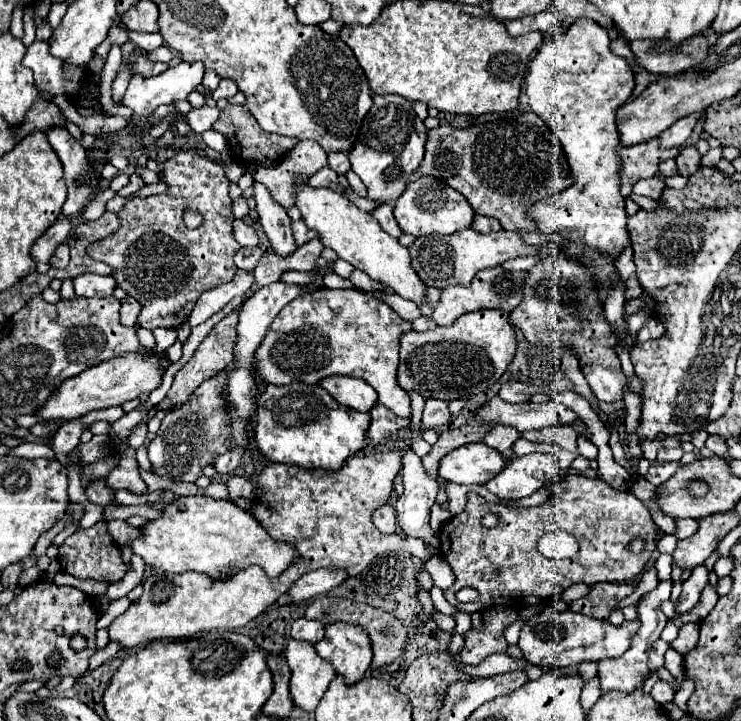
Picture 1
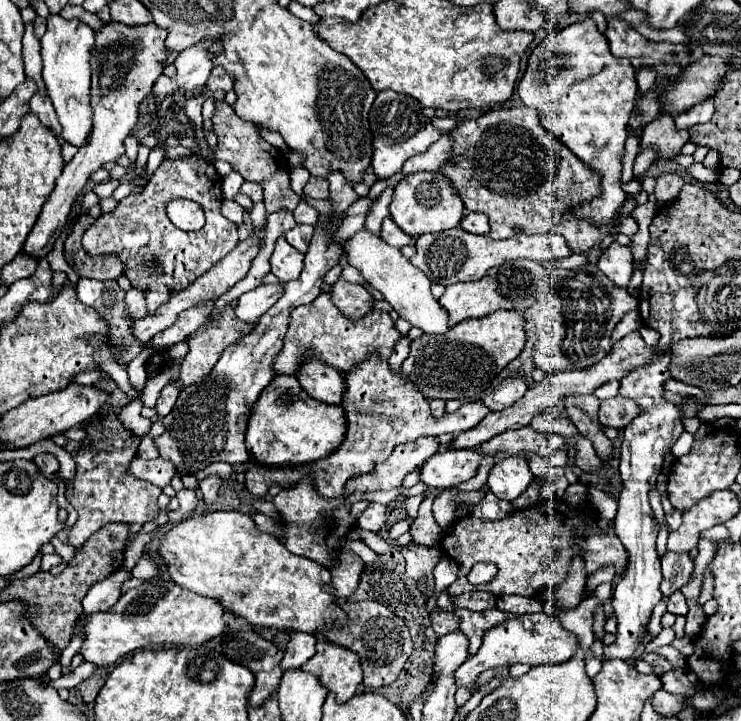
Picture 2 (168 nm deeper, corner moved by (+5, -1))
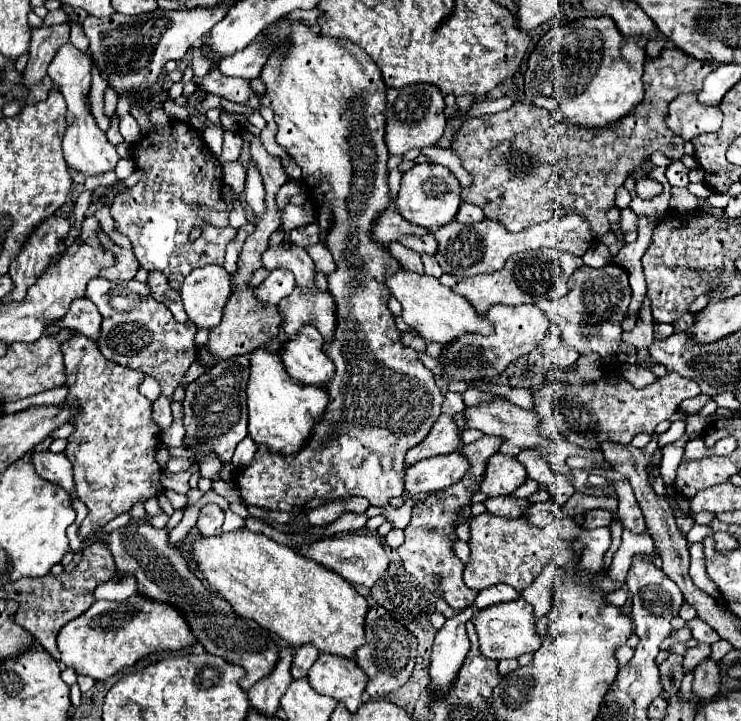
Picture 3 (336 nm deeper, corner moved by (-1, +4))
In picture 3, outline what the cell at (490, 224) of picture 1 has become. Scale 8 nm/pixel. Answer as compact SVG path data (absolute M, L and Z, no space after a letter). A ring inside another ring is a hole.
M461 203L459 213L457 213L455 219L459 223L479 223L479 221L483 221L483 217L485 217L485 213L483 213L481 207L471 205L471 203Z

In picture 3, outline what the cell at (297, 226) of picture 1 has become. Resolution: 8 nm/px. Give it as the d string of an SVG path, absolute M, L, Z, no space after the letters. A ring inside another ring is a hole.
M309 223L309 225L303 225L303 227L297 227L289 233L289 239L295 243L295 245L301 245L301 247L307 247L307 245L315 245L319 243L319 225L317 223Z

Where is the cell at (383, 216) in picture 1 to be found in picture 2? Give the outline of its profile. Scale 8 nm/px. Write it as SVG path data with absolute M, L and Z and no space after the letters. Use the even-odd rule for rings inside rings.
M385 218L385 220L383 220L381 236L383 236L383 240L385 240L389 246L395 246L395 248L413 246L413 244L415 244L415 238L409 236L409 234L405 234L403 230L399 230L399 226L395 226L395 222L393 222L391 218Z

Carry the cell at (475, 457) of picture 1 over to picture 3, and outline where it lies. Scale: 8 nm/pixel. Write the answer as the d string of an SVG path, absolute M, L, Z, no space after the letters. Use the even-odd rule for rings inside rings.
M457 451L445 457L429 457L405 469L405 491L411 495L441 491L457 483L469 471L469 459Z

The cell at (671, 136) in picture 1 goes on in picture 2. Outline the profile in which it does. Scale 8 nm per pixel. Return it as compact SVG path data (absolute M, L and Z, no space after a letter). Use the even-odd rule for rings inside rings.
M707 98L705 102L701 104L695 104L691 106L689 110L681 112L677 118L675 118L675 124L681 128L691 128L695 124L703 124L703 122L709 122L713 116L713 98Z

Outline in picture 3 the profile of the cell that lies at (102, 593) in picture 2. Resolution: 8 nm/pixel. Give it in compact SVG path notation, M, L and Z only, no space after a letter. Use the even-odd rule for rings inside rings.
M127 573L121 579L115 577L111 581L105 581L105 583L97 585L95 599L121 602L129 599L133 593L137 593L137 579L131 573Z

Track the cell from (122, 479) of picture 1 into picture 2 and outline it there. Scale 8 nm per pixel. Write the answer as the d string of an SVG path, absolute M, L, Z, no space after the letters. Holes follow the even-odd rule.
M135 458L135 462L131 462L131 474L135 478L147 480L159 488L165 488L179 472L177 468L167 462L165 458L155 458L155 460L143 460L143 458Z

